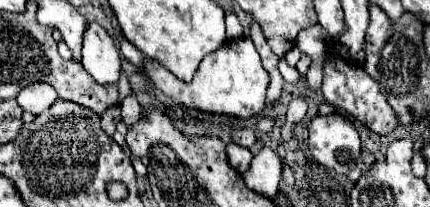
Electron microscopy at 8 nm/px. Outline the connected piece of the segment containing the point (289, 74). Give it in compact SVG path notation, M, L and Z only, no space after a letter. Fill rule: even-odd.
M280 57L280 63L278 63L278 69L280 69L280 73L282 73L284 81L288 81L288 83L296 83L296 81L300 79L298 71L296 71L294 67L290 67L290 65L286 63L286 59L284 59L284 57Z

